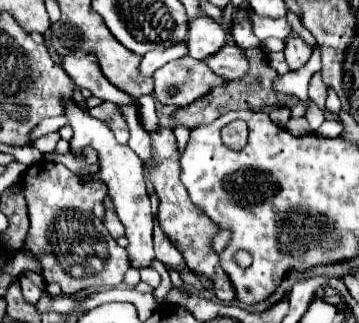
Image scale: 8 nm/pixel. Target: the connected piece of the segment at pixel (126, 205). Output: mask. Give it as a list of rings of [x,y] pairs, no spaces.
[[[68,102],[68,106],[66,106],[66,118],[68,118],[68,122],[70,122],[72,130],[74,130],[74,138],[70,142],[70,148],[74,152],[78,152],[78,150],[82,150],[86,146],[92,146],[98,152],[100,172],[84,176],[84,180],[88,180],[88,178],[100,178],[100,180],[106,182],[108,196],[112,198],[116,214],[118,214],[120,222],[126,228],[126,240],[128,240],[126,252],[128,252],[130,266],[136,268],[136,270],[150,268],[152,262],[156,260],[154,248],[152,248],[152,224],[154,224],[154,218],[152,218],[152,210],[150,210],[150,198],[148,198],[148,192],[146,192],[144,164],[142,164],[142,160],[126,144],[120,144],[114,138],[112,130],[104,122],[92,118],[76,102]]]

